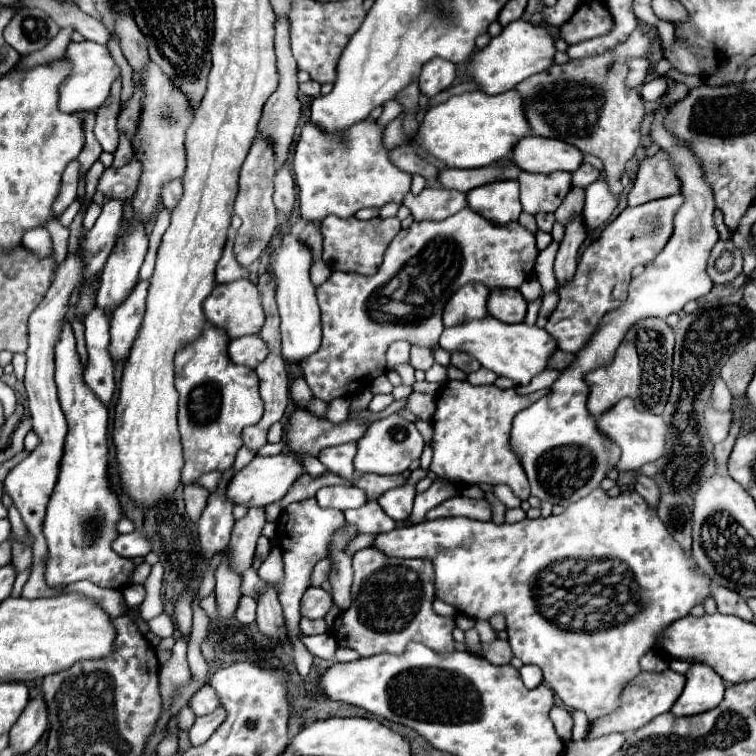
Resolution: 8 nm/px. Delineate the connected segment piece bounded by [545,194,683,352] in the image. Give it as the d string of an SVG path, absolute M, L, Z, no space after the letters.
M681 194L653 200L637 208L625 208L611 224L605 226L601 238L583 252L573 282L559 290L561 300L545 326L545 330L557 340L559 350L577 352L583 348L595 332L599 320L625 302L631 270L637 264L645 266L653 262L667 244L667 238L673 234L673 216L679 204L683 204Z

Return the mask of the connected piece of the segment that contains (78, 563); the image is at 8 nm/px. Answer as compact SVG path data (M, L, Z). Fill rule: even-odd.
M65 320L59 342L55 344L55 382L61 408L69 422L69 434L65 440L59 482L53 490L43 522L43 534L49 546L45 580L49 588L89 580L101 588L123 590L129 586L129 574L135 564L111 550L111 542L117 536L115 522L123 514L107 478L107 406L87 390L83 370L85 366L75 350L71 324Z

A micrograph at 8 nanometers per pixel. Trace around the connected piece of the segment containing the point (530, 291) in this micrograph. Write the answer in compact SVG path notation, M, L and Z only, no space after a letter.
M535 276L527 278L527 280L523 282L523 286L520 286L519 292L523 294L523 298L525 298L527 302L533 302L533 300L537 300L537 298L541 298L541 296L543 296L541 286L539 286L539 282L537 282L537 278L535 278Z

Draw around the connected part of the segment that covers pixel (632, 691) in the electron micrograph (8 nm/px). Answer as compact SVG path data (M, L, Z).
M669 668L663 670L663 672L639 672L627 684L627 688L623 690L621 700L619 700L619 708L613 710L611 714L591 722L589 736L591 738L599 738L599 736L605 736L605 734L611 734L611 732L625 734L625 732L639 730L641 726L651 722L655 716L659 716L663 712L669 712L671 706L677 702L679 694L683 692L683 686L685 686L685 676L677 674L677 672L669 670Z

